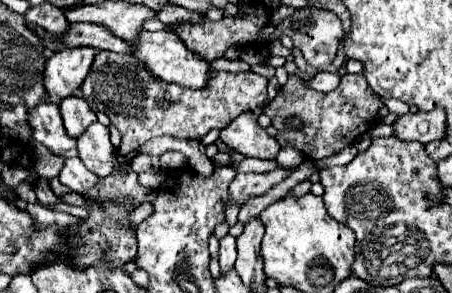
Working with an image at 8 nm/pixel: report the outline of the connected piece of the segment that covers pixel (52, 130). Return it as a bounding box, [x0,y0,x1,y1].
[29,102,77,154]

